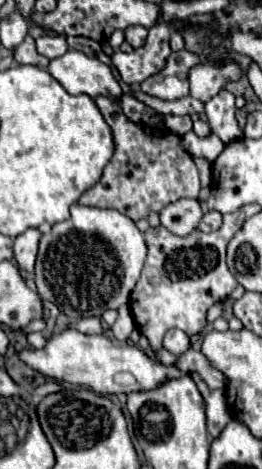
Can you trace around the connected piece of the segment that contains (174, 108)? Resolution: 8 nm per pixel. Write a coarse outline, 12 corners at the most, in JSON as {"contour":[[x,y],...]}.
{"contour":[[136,91],[134,97],[160,113],[202,115],[204,103],[194,97],[178,101],[154,99]]}

